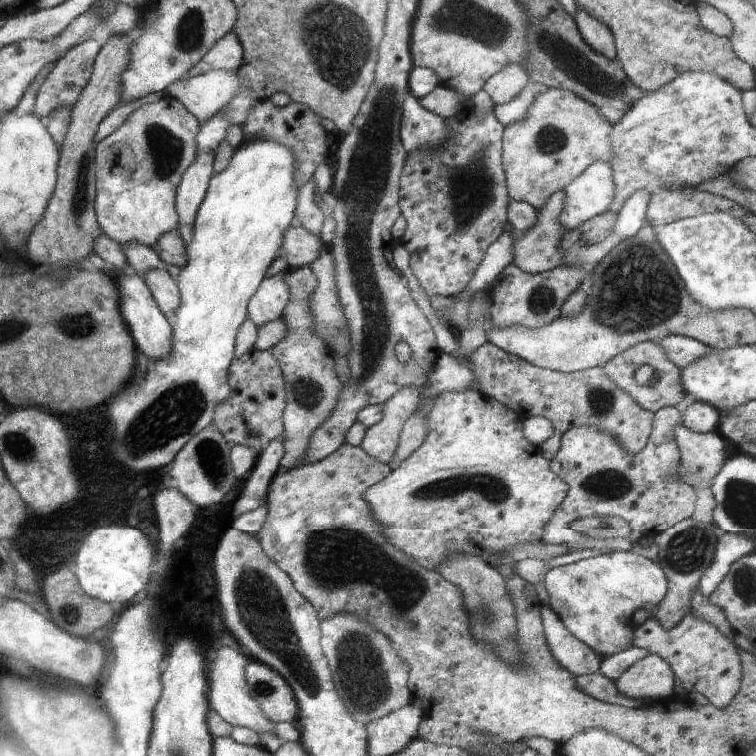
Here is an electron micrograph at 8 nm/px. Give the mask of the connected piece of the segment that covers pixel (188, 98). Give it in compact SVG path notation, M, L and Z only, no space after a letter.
M210 70L196 78L177 80L162 93L176 97L199 124L204 124L206 120L214 118L240 90L242 82L238 78L238 71Z

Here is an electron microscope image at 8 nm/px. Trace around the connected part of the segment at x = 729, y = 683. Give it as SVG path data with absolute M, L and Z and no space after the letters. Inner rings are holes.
M690 608L688 614L670 630L664 630L656 617L648 618L634 629L632 647L642 648L661 656L672 668L674 677L692 697L701 695L716 708L730 704L742 684L742 662L736 646L716 630L710 622L704 622Z

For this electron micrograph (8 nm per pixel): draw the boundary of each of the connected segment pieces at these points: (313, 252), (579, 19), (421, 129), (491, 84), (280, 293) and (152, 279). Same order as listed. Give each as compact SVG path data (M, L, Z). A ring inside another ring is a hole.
M293 224L282 234L281 254L288 262L289 270L311 265L318 256L323 242L308 229Z
M578 6L578 12L576 12L574 20L586 44L594 52L606 56L608 60L617 60L614 35L604 22L590 16L580 6Z
M410 91L404 94L402 104L402 118L400 119L401 140L407 156L416 148L424 146L442 146L448 138L446 118L440 118L426 108L422 108L419 98Z
M508 64L493 76L488 78L484 89L492 102L496 105L512 102L528 84L528 75L525 68L518 64Z
M289 270L265 278L259 295L249 302L247 315L257 328L282 318L282 312L291 297L286 284L288 273Z
M150 270L143 277L143 281L162 310L162 314L165 314L166 318L173 323L174 310L180 306L180 292L178 292L176 280L167 270Z

